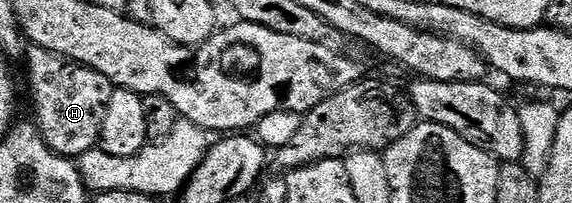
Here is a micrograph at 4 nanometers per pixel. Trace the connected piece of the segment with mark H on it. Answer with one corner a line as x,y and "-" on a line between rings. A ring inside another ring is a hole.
31,48
27,52
27,59
30,89
36,93
34,117
42,138
50,149
62,157
76,159
95,148
114,90
108,77
67,61
65,57
56,56
47,49

